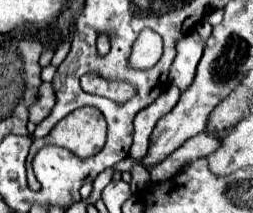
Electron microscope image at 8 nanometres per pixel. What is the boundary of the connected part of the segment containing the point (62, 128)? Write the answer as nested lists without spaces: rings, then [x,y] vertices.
[[[81,107],[71,115],[67,115],[63,121],[59,121],[59,125],[49,133],[49,137],[45,139],[33,137],[33,144],[26,159],[29,188],[34,191],[41,189],[32,169],[32,160],[45,143],[67,147],[77,157],[87,159],[105,145],[105,135],[107,135],[107,125],[103,115],[95,107]]]

